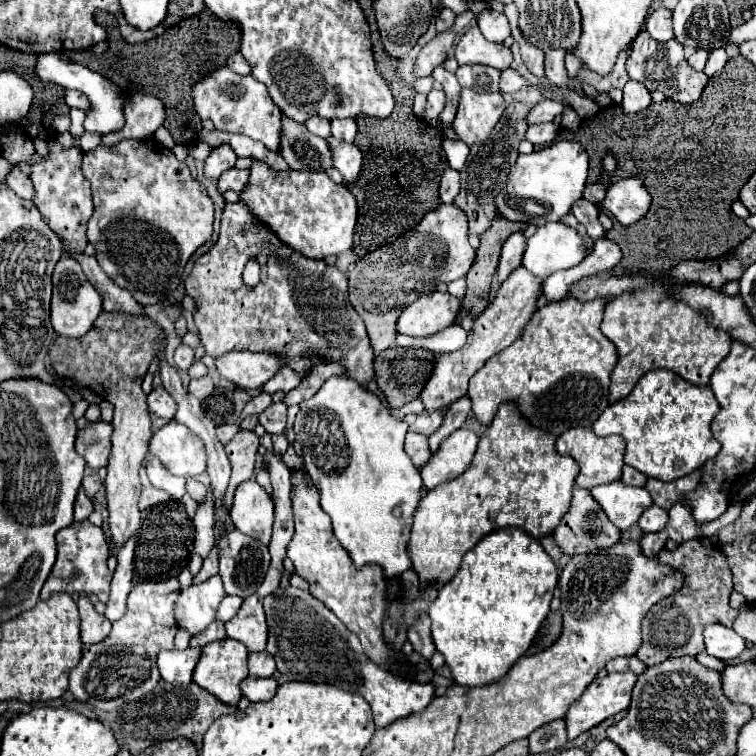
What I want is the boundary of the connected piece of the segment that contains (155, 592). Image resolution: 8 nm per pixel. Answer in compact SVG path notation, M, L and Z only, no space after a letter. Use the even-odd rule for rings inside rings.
M166 578L158 582L140 582L132 586L128 594L126 614L112 622L112 632L92 646L84 646L84 656L80 664L70 672L68 690L74 698L94 710L116 710L142 694L148 694L158 682L156 656L164 648L174 648L174 634L178 630L174 620L174 604L180 594L178 578ZM134 650L144 650L144 666L138 666ZM142 672L146 674L142 676Z

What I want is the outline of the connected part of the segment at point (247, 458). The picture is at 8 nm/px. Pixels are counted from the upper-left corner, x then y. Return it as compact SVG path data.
M240 430L228 444L226 444L226 454L232 462L232 478L230 486L224 496L224 504L230 508L234 490L238 484L250 480L254 476L254 462L256 462L256 452L258 452L258 436L252 430Z

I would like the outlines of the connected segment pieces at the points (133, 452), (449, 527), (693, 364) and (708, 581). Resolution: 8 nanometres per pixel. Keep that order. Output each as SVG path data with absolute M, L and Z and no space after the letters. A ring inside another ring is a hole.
M102 312L94 328L82 338L54 338L50 346L52 368L60 378L70 378L76 388L88 388L100 398L114 404L114 434L112 452L108 462L108 476L104 480L110 512L110 536L112 550L118 550L140 528L140 478L138 470L148 454L148 442L152 438L150 410L146 394L142 390L144 374L156 352L166 348L166 332L150 316L114 314Z
M502 404L498 408L492 424L480 436L476 456L468 470L460 478L430 490L414 512L408 556L412 560L412 568L420 578L420 592L424 592L432 584L446 584L448 578L458 572L462 556L494 530L512 526L528 532L536 540L554 532L564 512L570 508L572 488L578 476L578 464L570 456L560 456L554 450L554 440L556 438L552 434L526 424L526 420L512 404Z
M660 288L608 300L600 330L618 350L618 364L610 374L610 404L626 398L636 382L656 368L672 370L698 386L708 384L712 372L728 356L732 346L730 334L708 326L706 318L696 310L690 310L684 302L674 302Z
M688 540L678 544L676 550L662 548L658 552L658 562L680 572L684 576L684 584L672 596L656 602L642 620L642 646L638 648L636 658L646 666L660 664L670 656L700 654L704 650L702 630L708 624L732 626L738 616L738 610L728 606L728 598L732 594L732 572L728 570L724 554L716 546L702 546L698 540ZM728 576L730 582L726 582Z

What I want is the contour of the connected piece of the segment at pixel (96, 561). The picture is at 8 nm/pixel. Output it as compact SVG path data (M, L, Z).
M82 520L82 522L72 522L70 526L62 528L56 534L56 542L58 542L56 564L40 592L40 600L46 600L56 592L66 592L66 594L88 592L88 594L94 594L98 600L108 602L112 574L106 566L106 560L110 556L106 532L100 526L94 526L90 520Z

